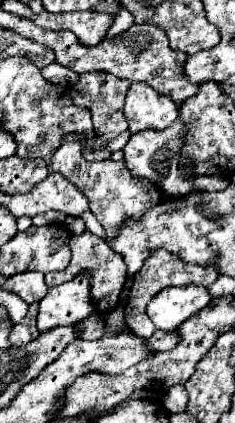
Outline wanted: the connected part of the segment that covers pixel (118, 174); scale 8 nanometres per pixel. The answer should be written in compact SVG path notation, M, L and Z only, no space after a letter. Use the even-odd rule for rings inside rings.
M65 142L55 150L55 154L51 156L51 170L63 174L65 178L71 178L71 182L75 182L75 186L79 186L79 190L83 190L83 194L89 198L91 212L97 216L97 220L101 222L101 226L105 228L109 238L111 238L111 234L115 234L115 230L119 228L119 222L123 222L123 218L139 218L151 206L157 206L161 202L161 192L151 180L133 176L127 170L123 160L119 160L119 162L115 162L111 158L101 160L101 162L85 160L83 148L77 142Z

